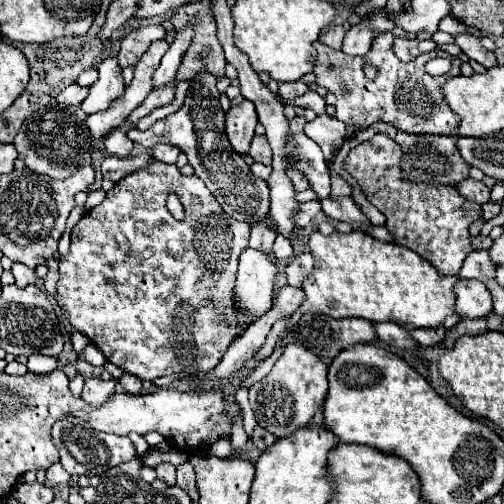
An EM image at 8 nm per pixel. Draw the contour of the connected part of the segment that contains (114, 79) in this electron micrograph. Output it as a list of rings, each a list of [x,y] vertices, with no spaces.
[[[106,58],[98,64],[98,82],[90,88],[90,94],[80,104],[80,110],[86,114],[94,114],[100,110],[106,110],[114,102],[114,98],[120,98],[124,94],[124,80],[122,70],[118,66],[116,58]]]

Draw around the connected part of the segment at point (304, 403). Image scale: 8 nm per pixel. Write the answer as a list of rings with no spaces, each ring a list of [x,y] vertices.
[[[288,344],[270,374],[250,388],[250,406],[254,410],[256,422],[278,438],[292,434],[300,426],[306,426],[316,410],[324,404],[328,390],[326,372],[328,366],[318,356],[310,354],[310,350],[300,344]]]

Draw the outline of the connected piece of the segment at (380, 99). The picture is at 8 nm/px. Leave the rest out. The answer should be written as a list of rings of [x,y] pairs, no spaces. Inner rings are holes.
[[[386,32],[374,38],[370,52],[364,58],[344,54],[342,50],[334,50],[322,42],[314,42],[318,50],[318,58],[314,62],[316,84],[328,88],[336,94],[336,118],[344,124],[366,128],[376,120],[384,120],[394,124],[398,130],[414,132],[414,134],[448,134],[452,138],[458,136],[458,116],[450,110],[446,98],[442,98],[442,86],[448,76],[434,78],[424,72],[424,64],[434,58],[442,56],[442,50],[434,50],[428,54],[420,54],[414,62],[400,62],[394,54],[394,34]],[[364,62],[370,62],[378,68],[376,80],[368,80],[362,72]],[[342,88],[348,88],[348,94],[342,94]]]

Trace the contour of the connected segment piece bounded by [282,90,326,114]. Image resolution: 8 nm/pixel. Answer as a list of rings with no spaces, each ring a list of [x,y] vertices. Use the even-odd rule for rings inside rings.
[[[310,90],[310,92],[306,92],[304,96],[300,96],[300,98],[294,98],[294,100],[282,100],[284,104],[300,104],[300,106],[304,106],[304,108],[312,108],[316,114],[326,114],[326,100],[318,94],[318,92],[314,92],[314,90]]]

